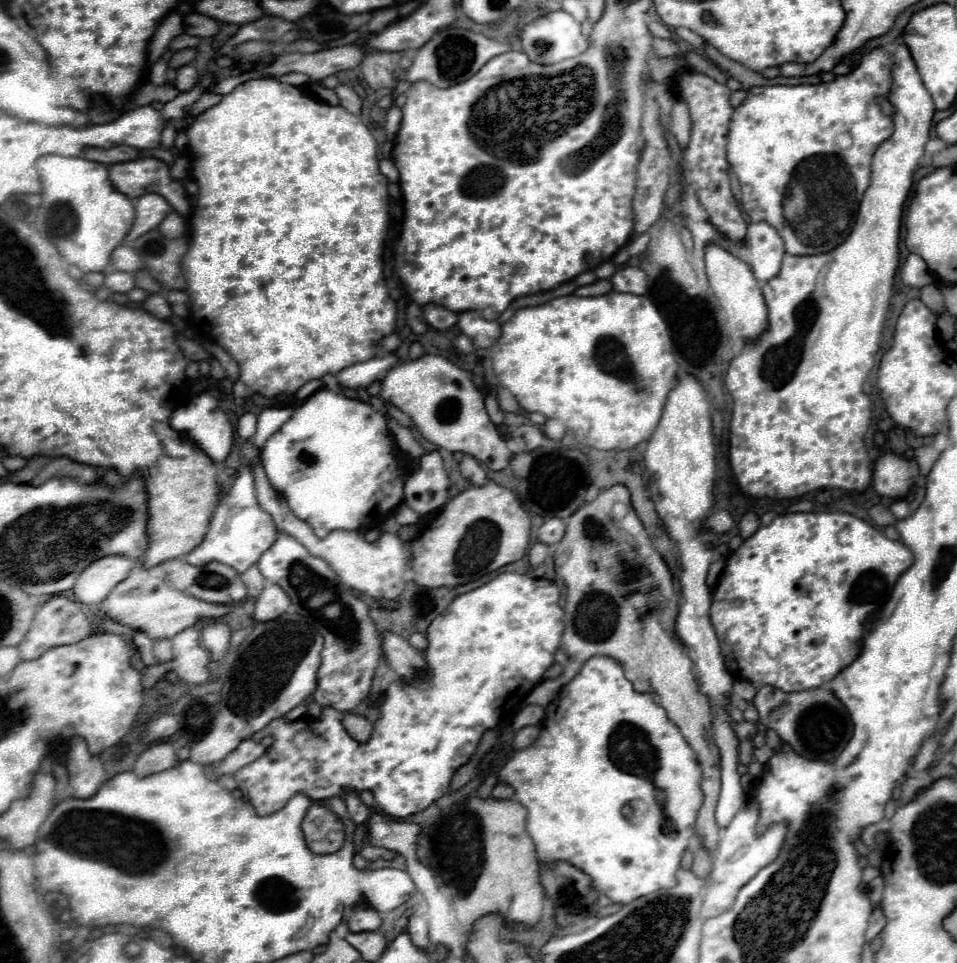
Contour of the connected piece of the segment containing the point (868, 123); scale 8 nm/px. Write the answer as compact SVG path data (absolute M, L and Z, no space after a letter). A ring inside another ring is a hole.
M875 48L863 56L855 70L845 76L837 76L833 82L821 82L815 86L799 84L751 88L743 104L735 108L727 136L727 160L741 182L743 210L749 214L751 222L763 220L777 228L785 238L789 254L813 254L809 246L793 244L797 236L789 232L781 206L793 168L805 160L805 156L817 156L817 152L837 152L849 164L849 172L853 172L856 196L863 196L869 186L873 152L893 134L891 118L885 116L877 104L877 100L889 92L891 62L891 54L883 48Z

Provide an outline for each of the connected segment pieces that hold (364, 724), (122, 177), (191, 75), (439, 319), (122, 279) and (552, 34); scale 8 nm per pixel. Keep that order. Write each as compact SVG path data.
M347 712L345 714L343 726L349 732L349 736L355 738L357 742L367 742L369 736L371 736L371 730L373 730L373 724L365 716L355 714L355 712Z
M147 156L113 164L109 168L109 178L119 192L131 198L155 192L165 196L171 208L181 216L189 216L191 212L185 188L169 176L169 166L165 168L165 162L159 158Z
M185 64L181 68L177 68L177 78L175 78L175 86L179 92L191 90L195 84L199 82L199 72L195 70L195 66Z
M425 304L423 306L423 318L429 326L437 330L447 330L457 322L457 314L449 312L447 308L441 308L437 304Z
M113 270L113 272L105 274L105 286L111 292L123 292L125 294L125 292L129 292L129 290L135 288L135 278L129 272L117 272L117 270Z
M549 12L545 16L535 18L531 24L527 24L521 34L521 44L523 44L523 52L539 64L553 64L553 62L561 62L565 58L573 58L579 56L581 52L587 50L587 38L581 32L581 24L567 12Z

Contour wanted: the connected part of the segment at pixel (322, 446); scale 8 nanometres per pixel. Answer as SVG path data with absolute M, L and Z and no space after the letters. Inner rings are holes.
M327 388L309 396L309 400L305 400L281 426L281 430L265 442L261 460L273 488L287 498L295 516L313 526L313 532L319 538L325 538L333 530L361 530L371 522L377 524L403 500L407 470L395 454L385 416L363 402L345 398L343 394L335 394Z

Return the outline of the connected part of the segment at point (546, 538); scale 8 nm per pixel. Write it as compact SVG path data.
M553 518L553 520L547 520L547 522L539 528L537 538L539 538L539 542L543 542L543 544L553 544L553 542L559 542L559 540L563 538L563 534L565 534L565 520Z

